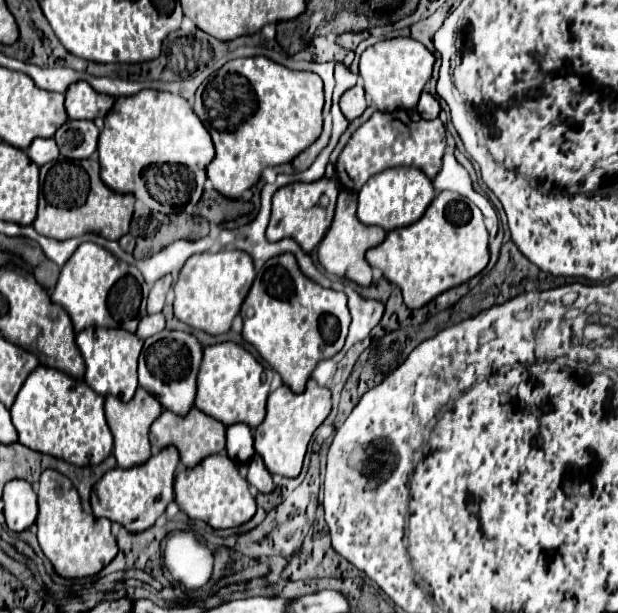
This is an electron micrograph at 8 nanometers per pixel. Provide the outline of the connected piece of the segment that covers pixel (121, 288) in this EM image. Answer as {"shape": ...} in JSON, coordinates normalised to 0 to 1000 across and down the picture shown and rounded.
{"shape":[[[134,395],[99,437],[95,460],[89,476],[83,480],[83,489],[105,502],[121,542],[131,542],[144,532],[199,535],[206,542],[218,542],[231,489],[228,467],[231,450],[218,434],[202,431],[150,395]]]}

